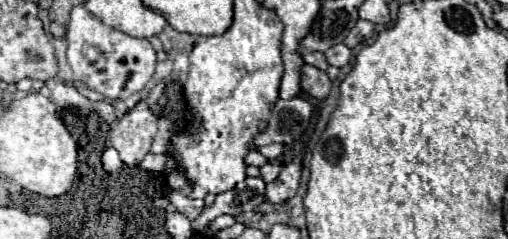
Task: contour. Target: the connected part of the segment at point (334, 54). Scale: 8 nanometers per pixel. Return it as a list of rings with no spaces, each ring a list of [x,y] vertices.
[[[342,43],[340,45],[334,45],[334,47],[330,47],[326,51],[326,59],[334,67],[344,67],[350,61],[350,57],[352,57],[352,51],[346,45],[342,45]]]

